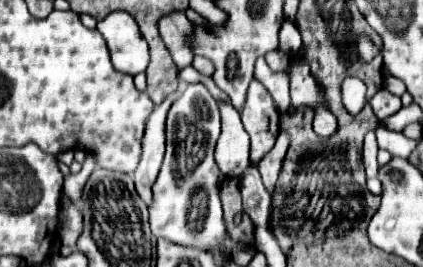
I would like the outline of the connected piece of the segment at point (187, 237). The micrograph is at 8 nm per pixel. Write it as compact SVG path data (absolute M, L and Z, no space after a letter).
M200 83L188 85L176 100L178 109L171 105L166 121L166 157L152 187L152 205L148 207L150 227L156 237L186 247L218 251L218 247L222 247L222 233L226 233L218 197L224 175L214 161L214 147L220 135L218 103Z

